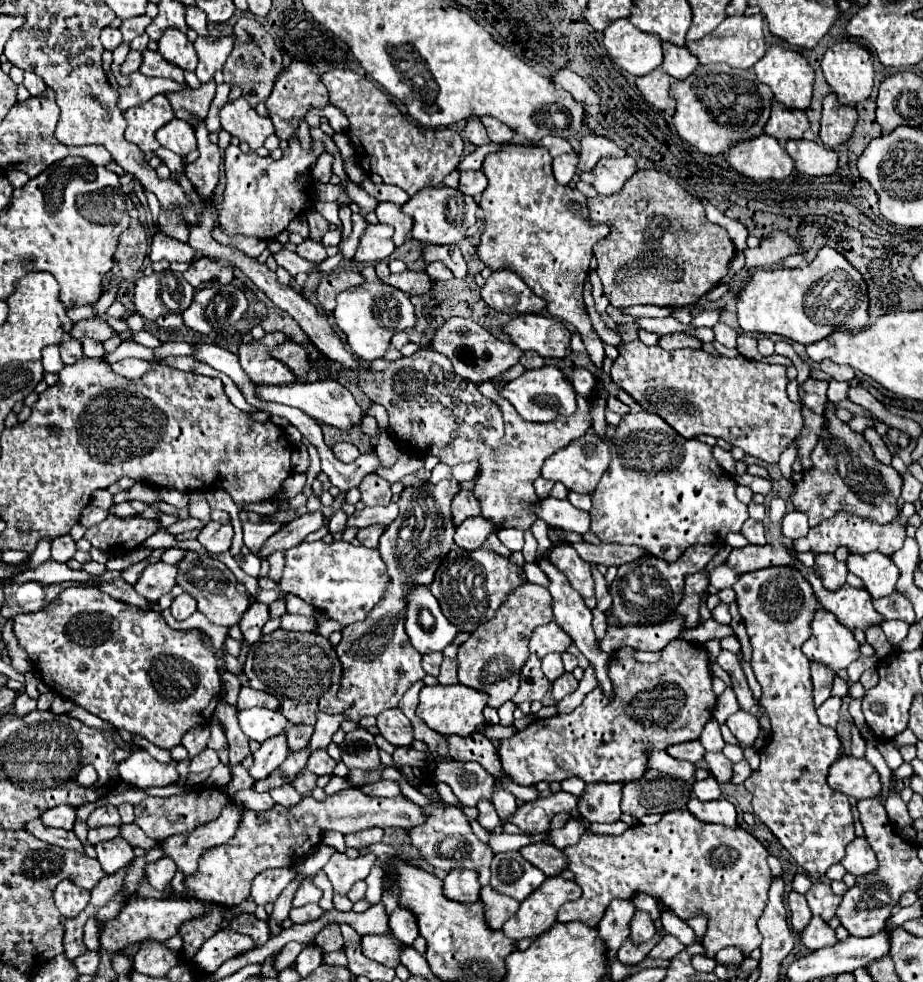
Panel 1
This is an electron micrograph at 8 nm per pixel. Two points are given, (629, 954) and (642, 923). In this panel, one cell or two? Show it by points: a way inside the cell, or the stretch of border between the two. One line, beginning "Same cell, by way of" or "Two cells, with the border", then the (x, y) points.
Two cells, with the border (629, 939), (633, 941), (635, 945), (645, 944), (646, 942), (652, 941), (652, 938), (654, 938), (655, 934), (657, 933)

